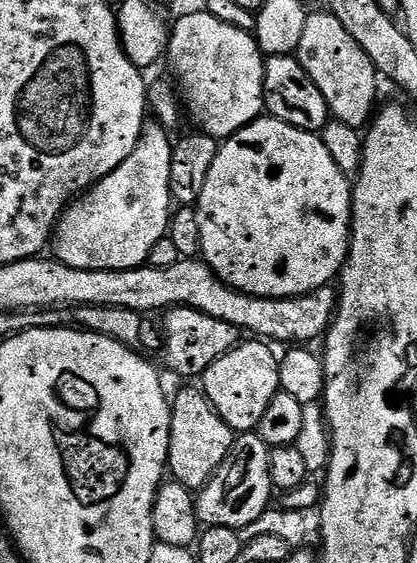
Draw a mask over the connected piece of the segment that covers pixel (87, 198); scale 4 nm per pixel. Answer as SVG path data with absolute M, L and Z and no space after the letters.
M133 152L121 166L117 166L104 180L93 185L74 202L67 205L67 211L59 218L53 233L54 259L60 264L68 264L70 268L81 270L109 270L120 272L126 268L138 268L147 264L147 256L157 246L159 240L168 235L168 216L155 214L155 206L151 204L133 204Z

